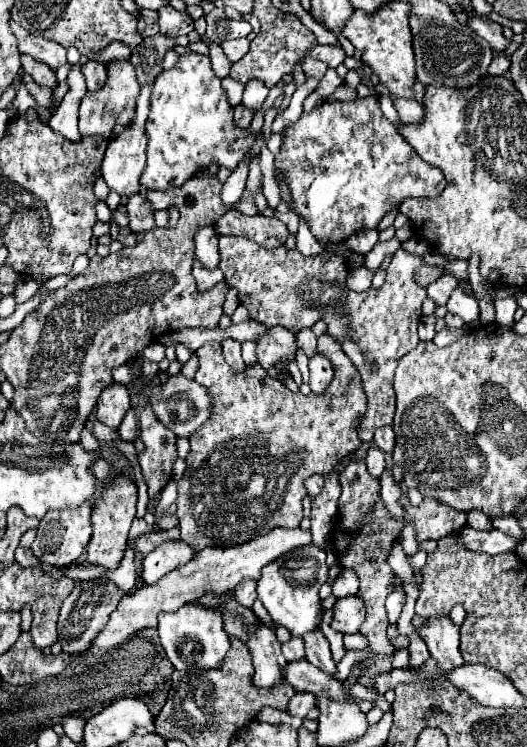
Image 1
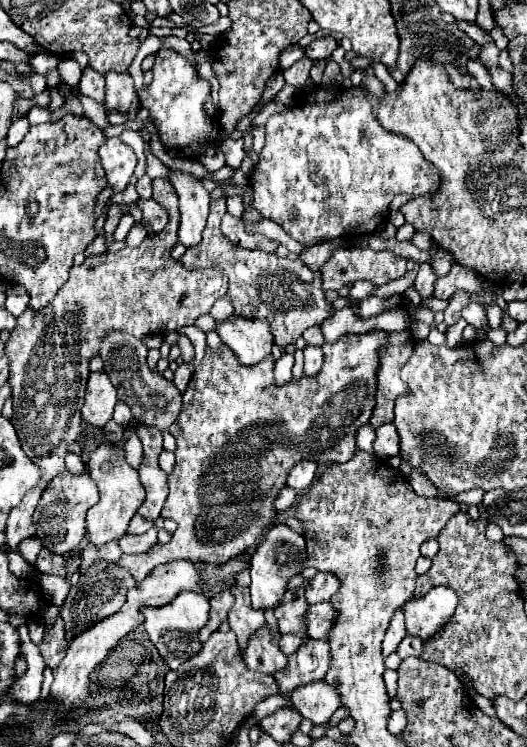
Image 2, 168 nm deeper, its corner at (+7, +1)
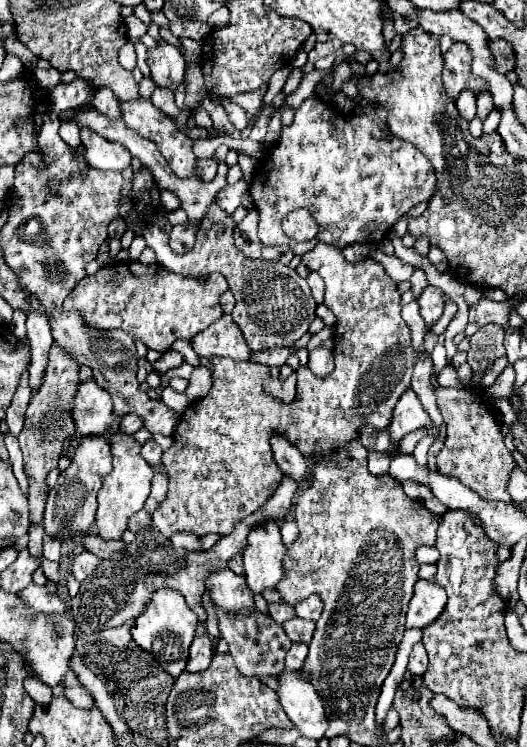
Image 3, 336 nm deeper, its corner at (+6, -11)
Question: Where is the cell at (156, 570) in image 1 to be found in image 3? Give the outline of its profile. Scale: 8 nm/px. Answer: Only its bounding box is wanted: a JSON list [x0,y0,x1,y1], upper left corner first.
[83,536,125,558]

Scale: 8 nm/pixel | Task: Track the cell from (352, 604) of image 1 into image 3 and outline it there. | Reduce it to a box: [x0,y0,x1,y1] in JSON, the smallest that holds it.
[283,618,315,644]

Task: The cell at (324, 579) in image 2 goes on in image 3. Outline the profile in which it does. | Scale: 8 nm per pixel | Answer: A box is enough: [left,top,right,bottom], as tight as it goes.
[295,594,323,622]

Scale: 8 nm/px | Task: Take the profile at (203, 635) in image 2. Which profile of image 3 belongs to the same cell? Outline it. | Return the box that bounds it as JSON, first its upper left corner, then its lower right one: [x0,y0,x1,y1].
[187,634,217,672]

